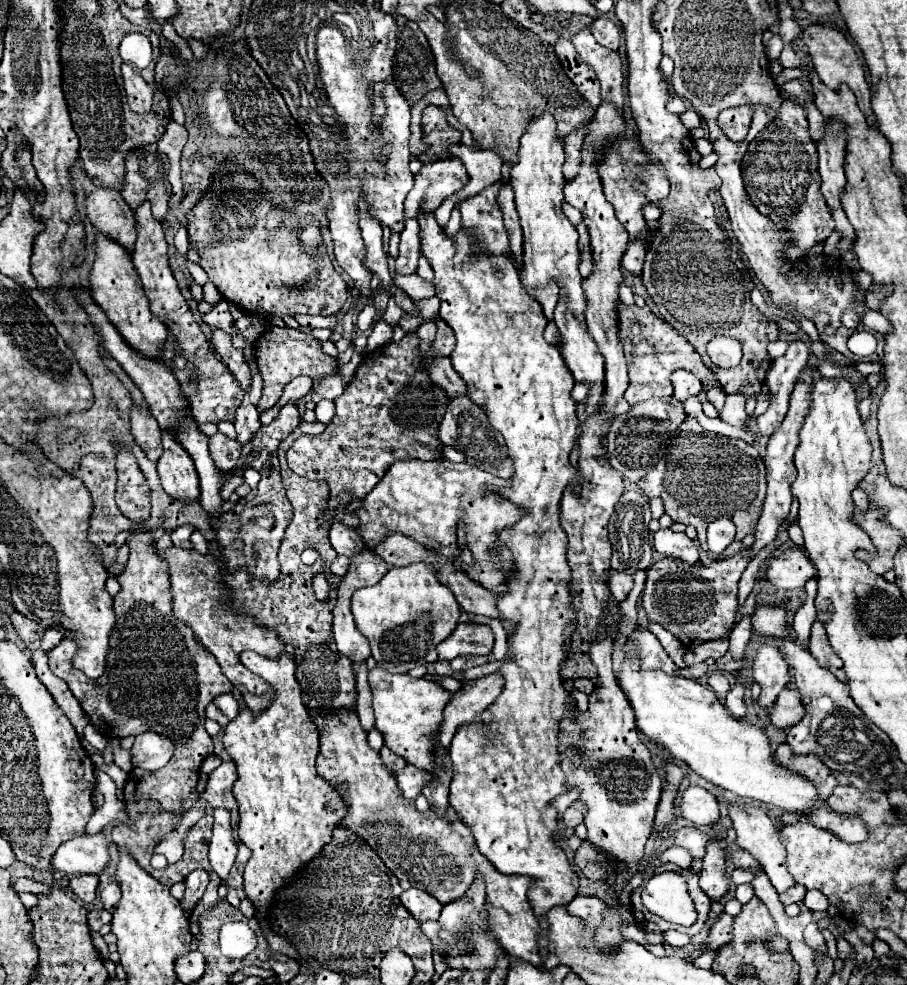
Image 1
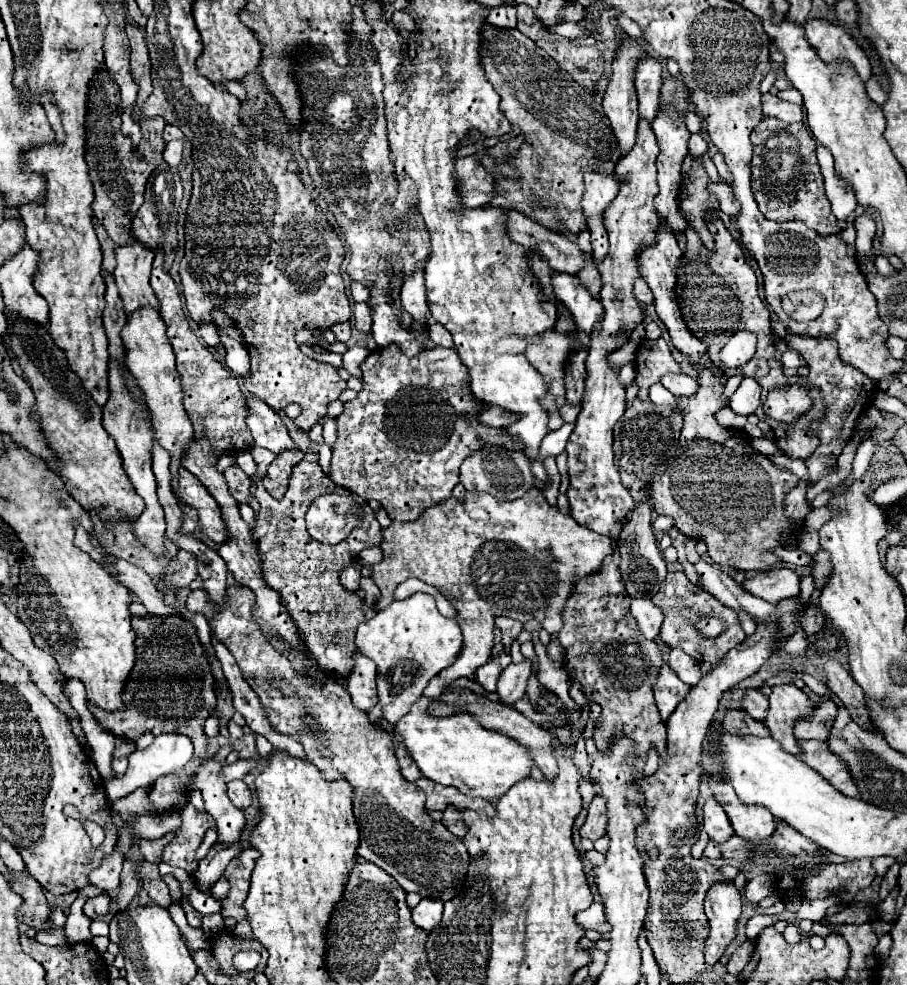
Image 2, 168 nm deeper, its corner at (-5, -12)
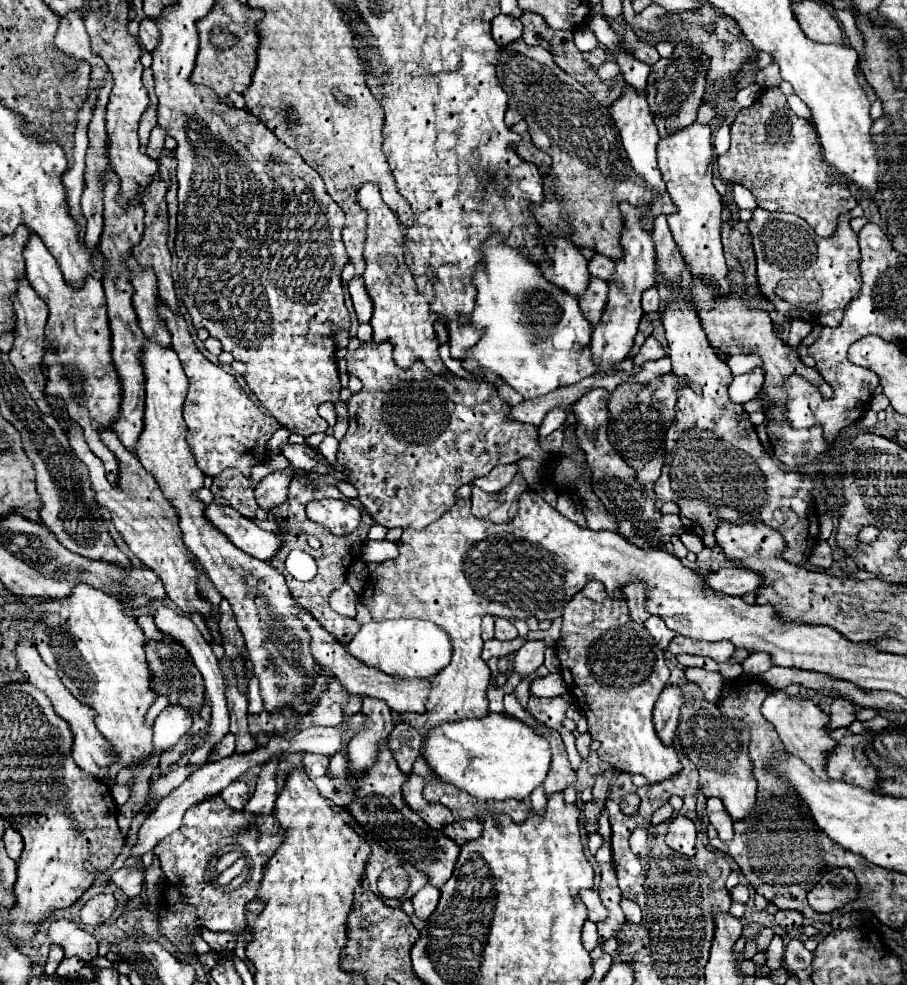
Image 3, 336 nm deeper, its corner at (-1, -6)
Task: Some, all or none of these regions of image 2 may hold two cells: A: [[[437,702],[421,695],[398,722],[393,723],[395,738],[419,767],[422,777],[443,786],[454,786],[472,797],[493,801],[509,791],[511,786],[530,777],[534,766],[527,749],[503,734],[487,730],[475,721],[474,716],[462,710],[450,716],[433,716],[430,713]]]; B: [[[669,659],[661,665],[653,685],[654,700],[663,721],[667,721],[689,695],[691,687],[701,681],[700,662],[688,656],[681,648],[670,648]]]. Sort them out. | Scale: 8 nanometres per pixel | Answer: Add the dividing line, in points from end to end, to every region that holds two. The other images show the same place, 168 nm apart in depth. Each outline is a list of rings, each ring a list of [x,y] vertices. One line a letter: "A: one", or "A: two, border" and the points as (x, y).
A: one
B: two, border (665, 662), (683, 681), (691, 686)

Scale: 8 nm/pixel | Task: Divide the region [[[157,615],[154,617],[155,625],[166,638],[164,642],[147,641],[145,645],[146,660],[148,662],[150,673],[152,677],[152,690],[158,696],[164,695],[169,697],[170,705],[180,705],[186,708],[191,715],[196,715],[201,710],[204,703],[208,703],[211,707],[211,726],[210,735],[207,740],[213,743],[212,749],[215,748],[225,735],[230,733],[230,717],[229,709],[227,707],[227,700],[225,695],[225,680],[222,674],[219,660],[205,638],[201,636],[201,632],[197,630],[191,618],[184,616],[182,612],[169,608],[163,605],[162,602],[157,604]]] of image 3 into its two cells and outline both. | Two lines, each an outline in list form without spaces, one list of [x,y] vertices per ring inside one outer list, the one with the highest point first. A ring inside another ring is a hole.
[[[162,602],[157,604],[157,615],[154,617],[155,625],[166,637],[171,638],[177,644],[180,644],[184,650],[189,652],[191,659],[198,668],[201,675],[203,675],[204,686],[206,688],[207,703],[211,707],[211,720],[209,725],[211,726],[210,735],[207,736],[207,740],[213,743],[212,749],[215,748],[225,735],[230,733],[230,717],[229,709],[227,707],[227,700],[225,695],[225,680],[222,674],[219,660],[215,657],[215,654],[205,638],[201,636],[201,632],[197,630],[195,624],[191,618],[184,616],[182,612],[169,608],[163,605]]]
[[[168,637],[164,642],[147,641],[145,652],[152,677],[152,690],[158,696],[168,696],[170,705],[183,706],[193,716],[199,713],[201,707],[207,702],[206,688],[203,675],[196,668],[189,652]]]

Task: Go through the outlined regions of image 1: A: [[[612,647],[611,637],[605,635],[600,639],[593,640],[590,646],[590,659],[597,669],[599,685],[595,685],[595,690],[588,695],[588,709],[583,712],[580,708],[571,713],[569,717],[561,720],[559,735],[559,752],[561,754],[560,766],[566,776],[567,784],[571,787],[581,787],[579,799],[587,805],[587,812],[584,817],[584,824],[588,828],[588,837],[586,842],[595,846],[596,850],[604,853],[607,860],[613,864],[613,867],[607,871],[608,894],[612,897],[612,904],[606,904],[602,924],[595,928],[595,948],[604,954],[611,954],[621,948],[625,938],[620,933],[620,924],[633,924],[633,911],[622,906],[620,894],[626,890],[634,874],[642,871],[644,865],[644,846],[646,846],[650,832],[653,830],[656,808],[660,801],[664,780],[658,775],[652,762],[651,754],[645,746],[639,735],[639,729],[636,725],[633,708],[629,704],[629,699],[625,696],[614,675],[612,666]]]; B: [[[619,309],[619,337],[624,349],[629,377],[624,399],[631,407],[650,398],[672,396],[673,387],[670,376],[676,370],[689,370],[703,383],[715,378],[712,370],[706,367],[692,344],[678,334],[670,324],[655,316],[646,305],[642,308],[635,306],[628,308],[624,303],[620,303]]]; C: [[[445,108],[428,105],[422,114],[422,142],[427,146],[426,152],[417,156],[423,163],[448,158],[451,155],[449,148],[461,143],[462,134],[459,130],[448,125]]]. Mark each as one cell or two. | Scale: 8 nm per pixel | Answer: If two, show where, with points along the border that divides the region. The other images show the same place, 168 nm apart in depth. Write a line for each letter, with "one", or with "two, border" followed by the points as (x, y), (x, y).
A: one
B: one
C: one

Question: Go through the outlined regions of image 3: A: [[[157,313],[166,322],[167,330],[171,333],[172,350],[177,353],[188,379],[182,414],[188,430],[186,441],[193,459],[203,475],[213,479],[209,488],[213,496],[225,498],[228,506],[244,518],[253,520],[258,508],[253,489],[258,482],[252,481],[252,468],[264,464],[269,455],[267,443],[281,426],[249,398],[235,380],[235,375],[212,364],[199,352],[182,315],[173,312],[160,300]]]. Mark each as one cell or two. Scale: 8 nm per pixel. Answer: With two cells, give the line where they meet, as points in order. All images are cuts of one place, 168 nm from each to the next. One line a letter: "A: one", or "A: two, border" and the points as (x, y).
A: two, border (212, 478), (225, 467), (234, 467), (249, 482), (249, 486), (252, 489)

